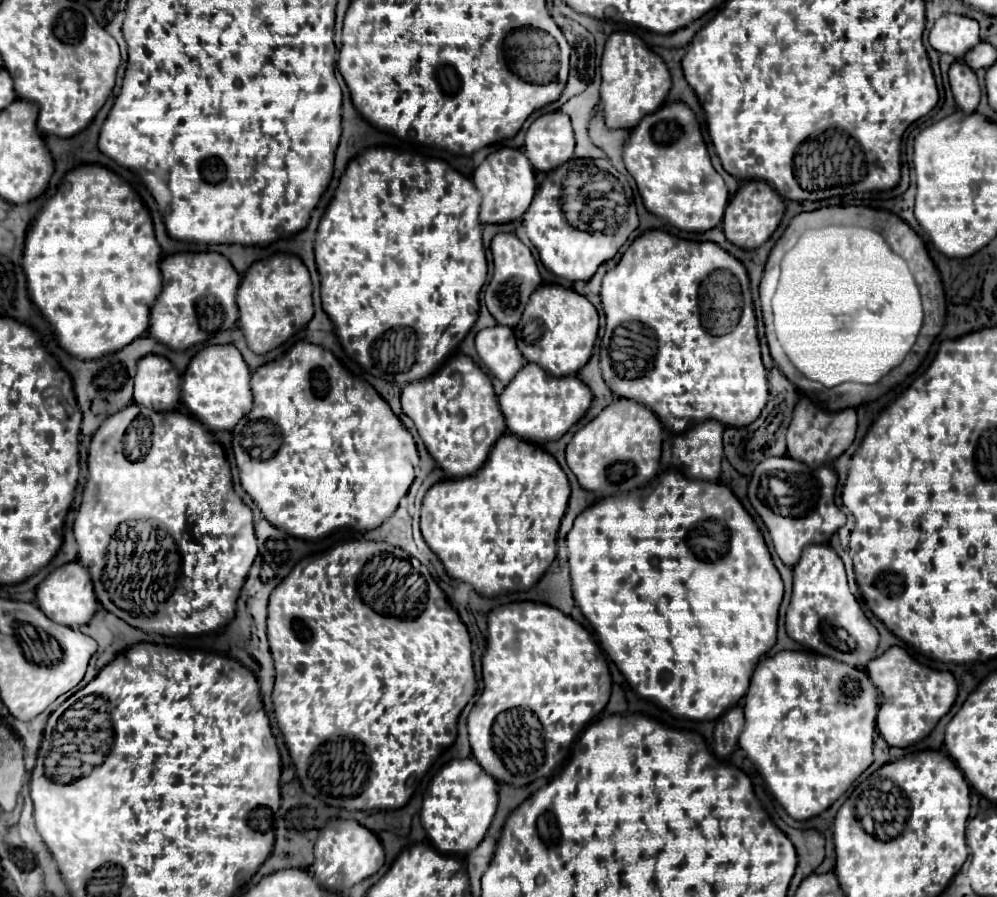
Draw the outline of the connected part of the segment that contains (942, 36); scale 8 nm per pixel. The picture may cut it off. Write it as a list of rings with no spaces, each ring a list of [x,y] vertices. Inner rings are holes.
[[[943,14],[929,32],[929,44],[937,52],[951,54],[959,60],[979,42],[977,20],[959,14]]]

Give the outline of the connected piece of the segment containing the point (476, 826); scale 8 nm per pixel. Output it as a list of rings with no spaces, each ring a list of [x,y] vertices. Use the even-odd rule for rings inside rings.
[[[475,758],[453,760],[433,778],[429,794],[423,800],[421,824],[427,830],[427,834],[431,836],[433,846],[441,854],[465,854],[465,852],[475,850],[481,844],[481,840],[495,816],[495,810],[497,810],[497,782],[491,776],[487,776],[487,772],[483,772],[483,768],[479,768],[479,762]]]

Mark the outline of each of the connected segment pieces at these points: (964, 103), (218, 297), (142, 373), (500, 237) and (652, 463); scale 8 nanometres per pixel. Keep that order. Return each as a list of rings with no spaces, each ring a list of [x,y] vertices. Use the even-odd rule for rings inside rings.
[[[953,62],[949,68],[949,84],[957,108],[963,110],[965,114],[973,114],[981,96],[975,72],[967,68],[965,62]]]
[[[217,252],[201,254],[173,254],[161,262],[163,290],[151,306],[149,334],[175,350],[187,350],[195,344],[207,342],[215,332],[229,330],[239,318],[235,304],[239,274],[231,262]]]
[[[149,354],[139,360],[135,374],[135,404],[167,412],[179,402],[181,378],[165,356]]]
[[[497,234],[491,242],[491,252],[493,252],[493,278],[485,290],[485,304],[489,308],[489,312],[493,314],[493,318],[497,320],[497,324],[503,326],[517,326],[523,308],[531,296],[531,292],[541,284],[541,276],[535,264],[535,258],[531,254],[531,250],[515,236],[515,234]]]
[[[617,398],[597,418],[575,432],[567,444],[567,466],[585,490],[603,490],[605,496],[631,492],[655,476],[661,458],[661,434],[661,422],[647,406]]]

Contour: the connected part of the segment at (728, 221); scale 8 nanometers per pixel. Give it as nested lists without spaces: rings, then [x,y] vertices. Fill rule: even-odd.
[[[751,180],[751,182],[745,182],[743,186],[739,186],[737,194],[729,202],[725,216],[723,216],[723,232],[731,244],[735,244],[743,250],[755,250],[761,244],[765,244],[769,240],[769,236],[775,232],[775,228],[779,226],[779,222],[783,218],[783,212],[785,212],[783,198],[767,182]]]

